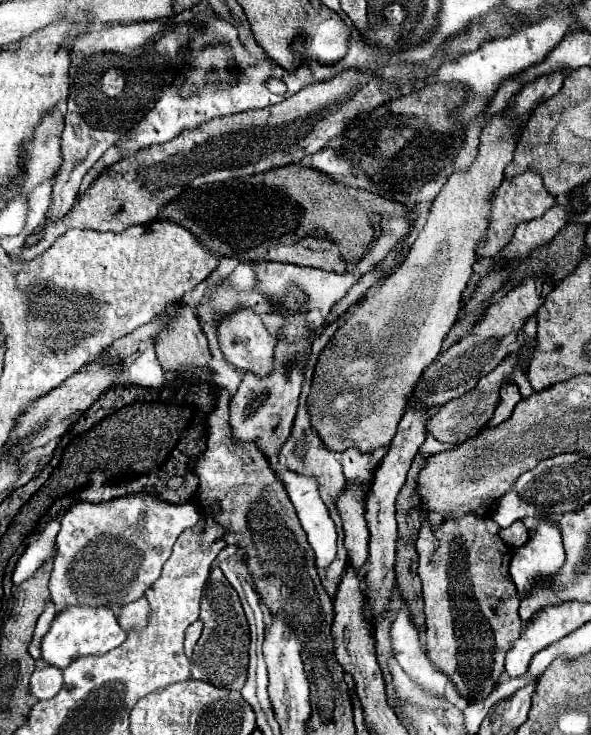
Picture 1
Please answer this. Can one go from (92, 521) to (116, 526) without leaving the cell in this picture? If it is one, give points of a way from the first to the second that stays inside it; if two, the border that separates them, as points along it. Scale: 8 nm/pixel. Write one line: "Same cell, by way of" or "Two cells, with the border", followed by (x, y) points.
Same cell, by way of (105, 518)

